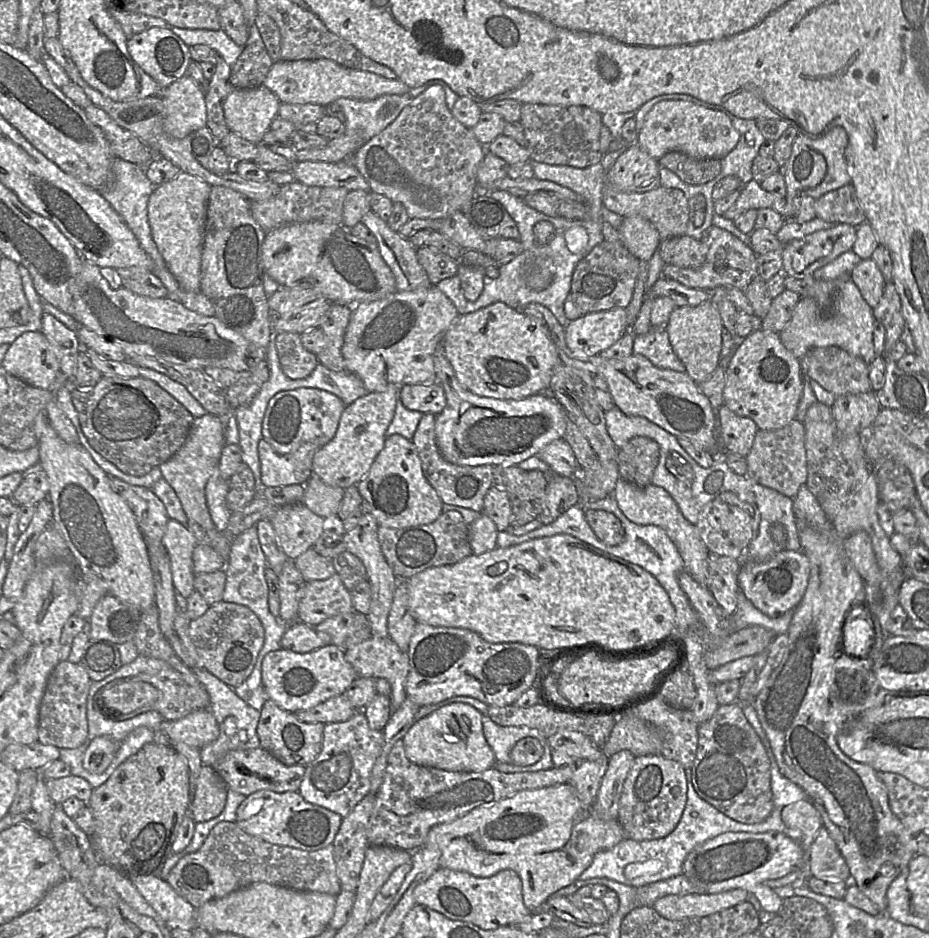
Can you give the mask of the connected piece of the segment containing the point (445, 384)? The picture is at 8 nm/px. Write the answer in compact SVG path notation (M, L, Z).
M441 345L435 353L435 371L446 395L446 406L435 422L436 442L446 461L458 466L518 465L529 457L538 456L552 441L564 437L568 416L563 407L548 395L534 394L517 400L478 396L460 384Z

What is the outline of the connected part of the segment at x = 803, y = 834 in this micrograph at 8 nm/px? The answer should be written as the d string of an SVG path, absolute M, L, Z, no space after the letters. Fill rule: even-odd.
M809 799L785 806L781 818L787 827L784 834L797 841L805 850L823 828L820 813Z

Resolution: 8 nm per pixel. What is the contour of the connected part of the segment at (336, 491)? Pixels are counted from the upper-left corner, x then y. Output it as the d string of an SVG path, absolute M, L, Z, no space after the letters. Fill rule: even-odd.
M314 475L305 484L305 487L306 490L302 502L305 506L325 519L336 516L345 489L327 485Z

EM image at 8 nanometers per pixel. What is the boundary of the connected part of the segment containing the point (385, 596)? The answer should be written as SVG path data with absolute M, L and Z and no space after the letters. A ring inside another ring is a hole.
M366 512L361 518L359 524L344 535L346 551L357 556L366 568L367 580L371 587L371 605L367 614L373 633L377 637L386 638L388 634L388 616L393 603L394 592L399 581L392 568L388 564L378 539L379 524L375 517Z

